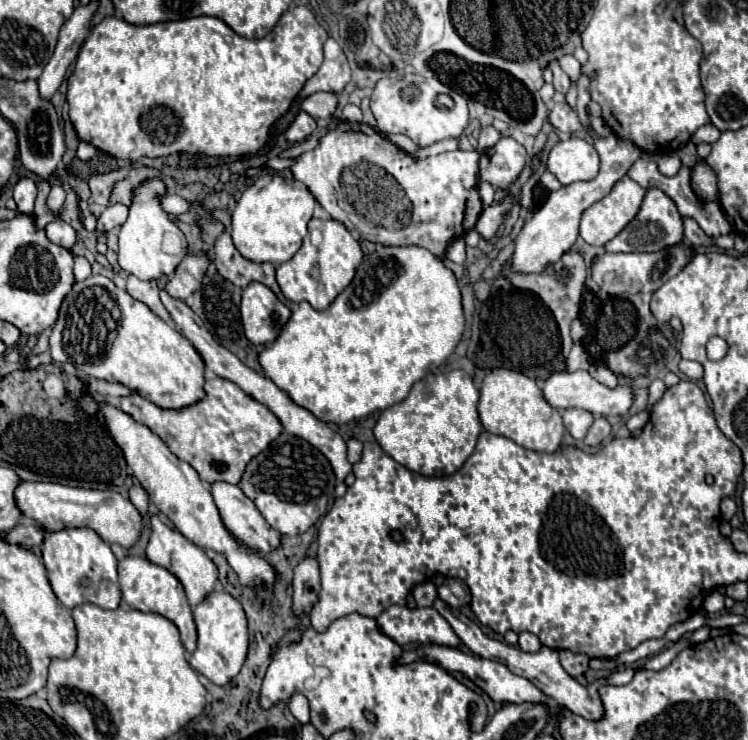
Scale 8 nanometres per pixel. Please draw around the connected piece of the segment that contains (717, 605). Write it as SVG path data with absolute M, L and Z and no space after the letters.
M713 591L709 594L703 603L703 608L706 613L717 613L725 609L724 596L718 591Z

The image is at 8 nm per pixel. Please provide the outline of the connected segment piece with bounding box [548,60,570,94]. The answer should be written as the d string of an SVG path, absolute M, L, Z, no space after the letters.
M552 60L550 64L548 64L548 68L552 70L552 74L554 74L554 88L556 88L556 92L562 92L562 94L566 94L568 92L568 88L570 88L570 80L568 80L568 76L566 76L566 72L560 68L560 64L556 62L556 60Z

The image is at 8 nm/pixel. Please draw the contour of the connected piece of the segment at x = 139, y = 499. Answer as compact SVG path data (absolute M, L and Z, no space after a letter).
M132 486L130 488L130 502L140 510L142 516L146 516L146 512L148 512L148 494L142 486Z

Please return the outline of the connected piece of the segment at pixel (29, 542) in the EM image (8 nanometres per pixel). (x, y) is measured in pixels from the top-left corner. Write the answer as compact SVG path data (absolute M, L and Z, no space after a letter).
M22 520L12 532L8 532L6 540L10 544L20 544L20 546L26 546L26 548L34 548L34 546L40 546L42 544L42 538L44 538L44 530L36 524L36 520Z

